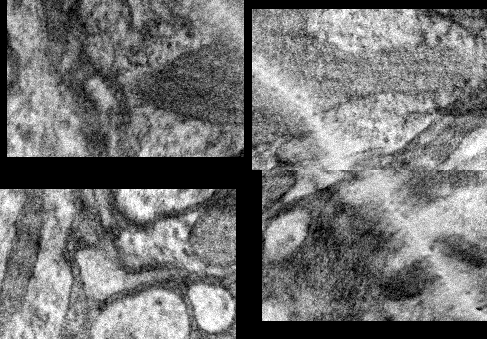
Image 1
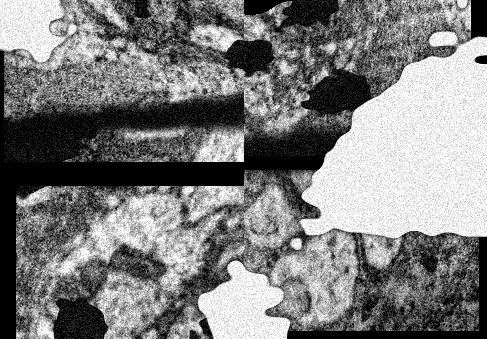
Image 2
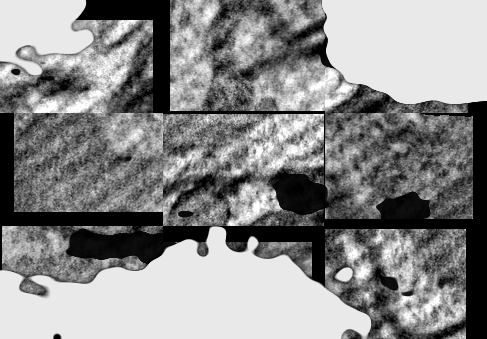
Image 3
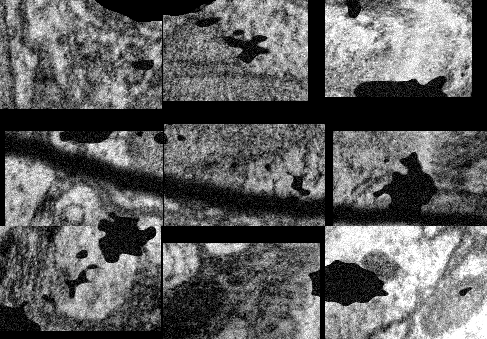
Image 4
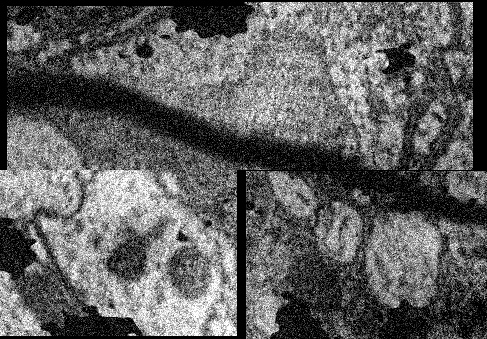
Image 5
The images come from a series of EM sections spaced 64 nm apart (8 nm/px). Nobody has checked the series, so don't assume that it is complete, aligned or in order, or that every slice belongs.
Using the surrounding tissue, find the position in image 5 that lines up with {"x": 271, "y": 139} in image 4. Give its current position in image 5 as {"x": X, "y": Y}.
{"x": 243, "y": 120}

